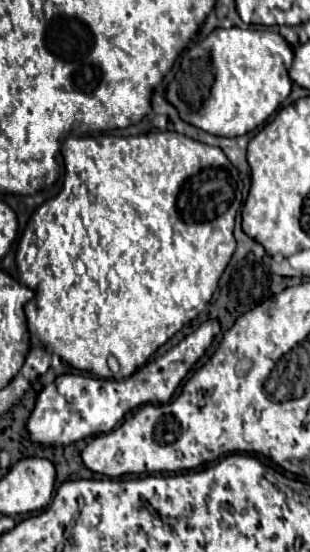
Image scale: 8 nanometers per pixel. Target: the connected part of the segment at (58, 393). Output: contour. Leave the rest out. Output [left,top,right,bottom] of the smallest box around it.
[28,321,220,445]

